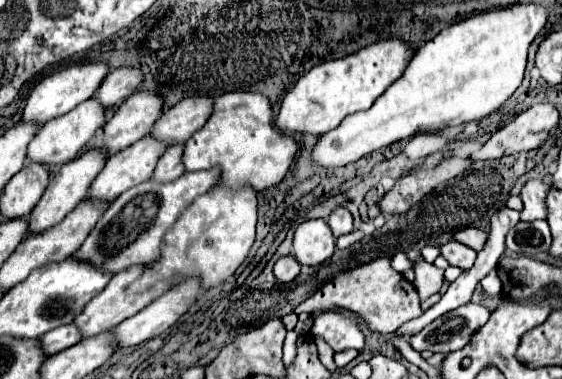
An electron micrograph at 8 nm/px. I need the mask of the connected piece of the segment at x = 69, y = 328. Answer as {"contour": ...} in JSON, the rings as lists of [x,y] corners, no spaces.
{"contour":[[[74,323],[72,325],[62,325],[58,329],[52,329],[46,335],[42,335],[42,351],[46,355],[56,355],[56,353],[76,345],[78,341],[82,341],[80,335],[82,333]]]}

